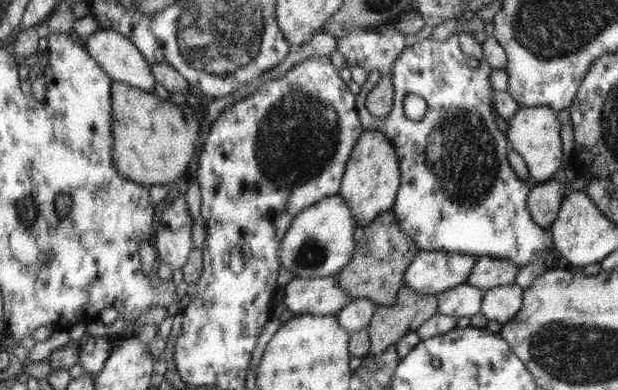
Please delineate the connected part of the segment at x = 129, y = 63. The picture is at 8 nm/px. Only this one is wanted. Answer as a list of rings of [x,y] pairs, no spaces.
[[[100,28],[81,40],[81,42],[89,50],[90,56],[109,74],[113,83],[123,83],[154,93],[157,80],[154,77],[151,63],[146,60],[145,54],[138,49],[138,46],[130,38],[113,30]]]

